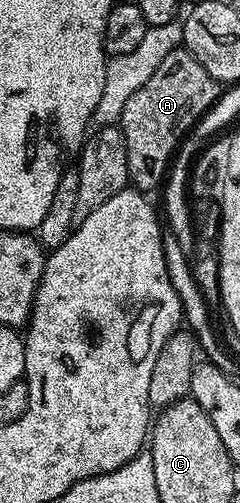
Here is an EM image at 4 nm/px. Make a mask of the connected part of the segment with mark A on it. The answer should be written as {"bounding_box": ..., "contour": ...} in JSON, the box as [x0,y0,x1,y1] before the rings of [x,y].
{"bounding_box":[118,46,221,194],"contour":[[[181,46],[166,54],[154,78],[150,78],[150,82],[146,82],[146,86],[142,86],[142,90],[138,90],[130,102],[126,102],[126,110],[122,110],[118,121],[120,133],[126,142],[126,166],[131,187],[137,192],[152,194],[156,187],[157,191],[165,183],[169,167],[186,133],[196,127],[197,121],[219,99],[221,93],[220,81],[210,78],[210,74],[206,74],[206,66],[202,66],[202,62],[198,62],[198,58],[194,58],[187,48]]]}

